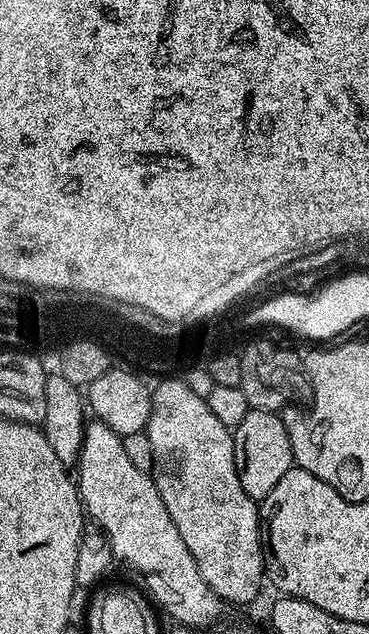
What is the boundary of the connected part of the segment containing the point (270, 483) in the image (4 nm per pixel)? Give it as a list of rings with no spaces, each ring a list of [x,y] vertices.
[[[249,409],[246,417],[242,417],[242,425],[232,431],[232,444],[238,481],[242,481],[242,489],[246,489],[251,499],[266,498],[270,489],[294,466],[290,433],[286,433],[284,420],[275,411]]]

